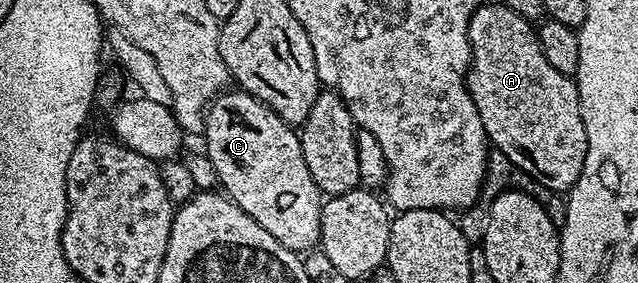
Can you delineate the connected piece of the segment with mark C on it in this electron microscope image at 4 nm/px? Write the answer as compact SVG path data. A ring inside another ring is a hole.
M233 88L222 93L212 103L205 118L203 137L203 153L209 158L217 174L220 189L229 201L237 205L247 216L251 216L255 224L271 232L271 236L275 236L275 240L279 240L283 248L294 252L308 252L320 243L323 195L317 189L315 180L311 180L311 172L307 172L301 136L294 127L282 120L270 106L264 106L258 98L252 98L240 88Z

